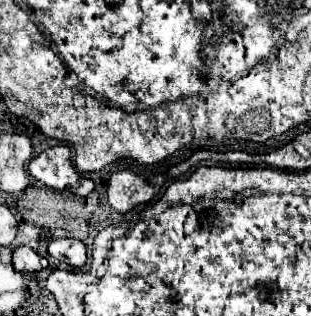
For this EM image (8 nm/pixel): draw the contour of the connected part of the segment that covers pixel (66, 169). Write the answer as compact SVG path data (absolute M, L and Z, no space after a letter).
M68 146L46 148L40 156L30 160L30 176L54 190L70 190L78 196L88 196L94 190L94 180L82 176L70 162Z

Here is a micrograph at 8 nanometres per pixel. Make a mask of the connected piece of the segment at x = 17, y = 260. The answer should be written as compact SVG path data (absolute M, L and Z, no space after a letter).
M18 246L14 250L12 264L18 272L38 272L48 266L48 260L42 258L38 252L34 252L30 246Z

